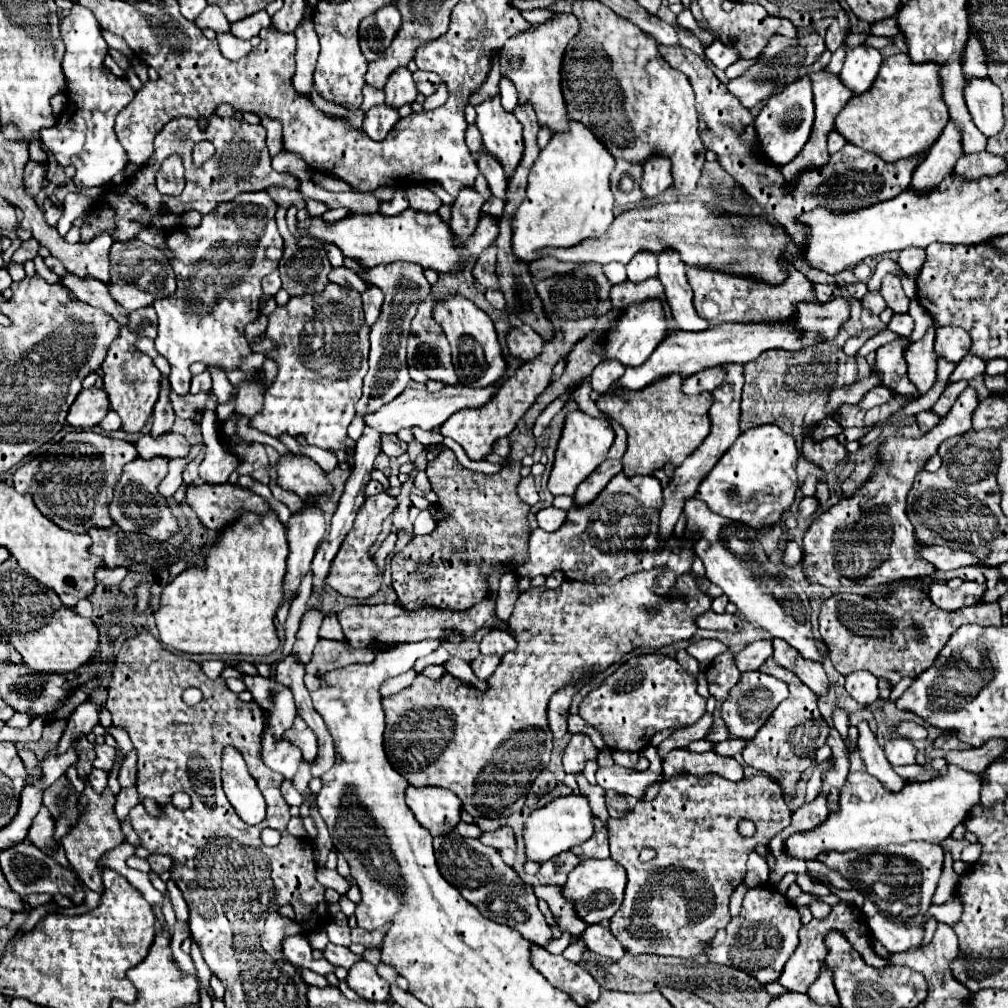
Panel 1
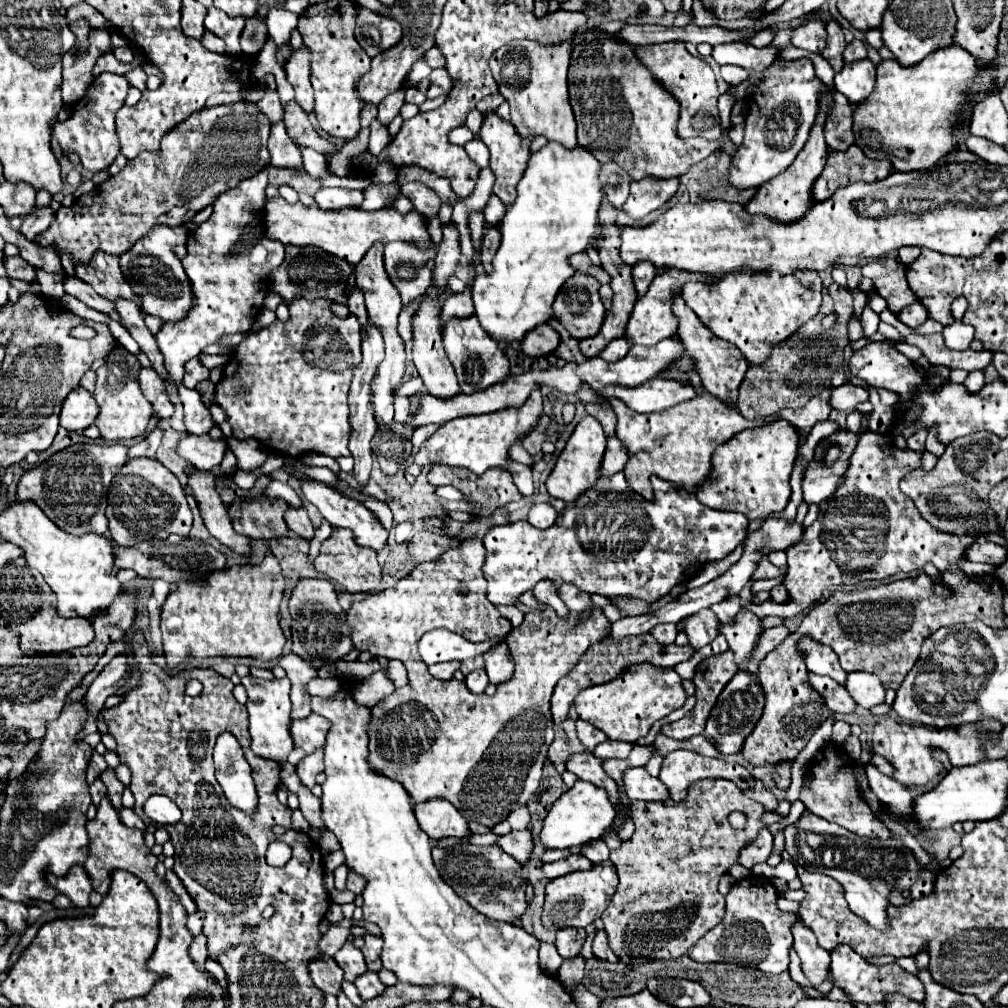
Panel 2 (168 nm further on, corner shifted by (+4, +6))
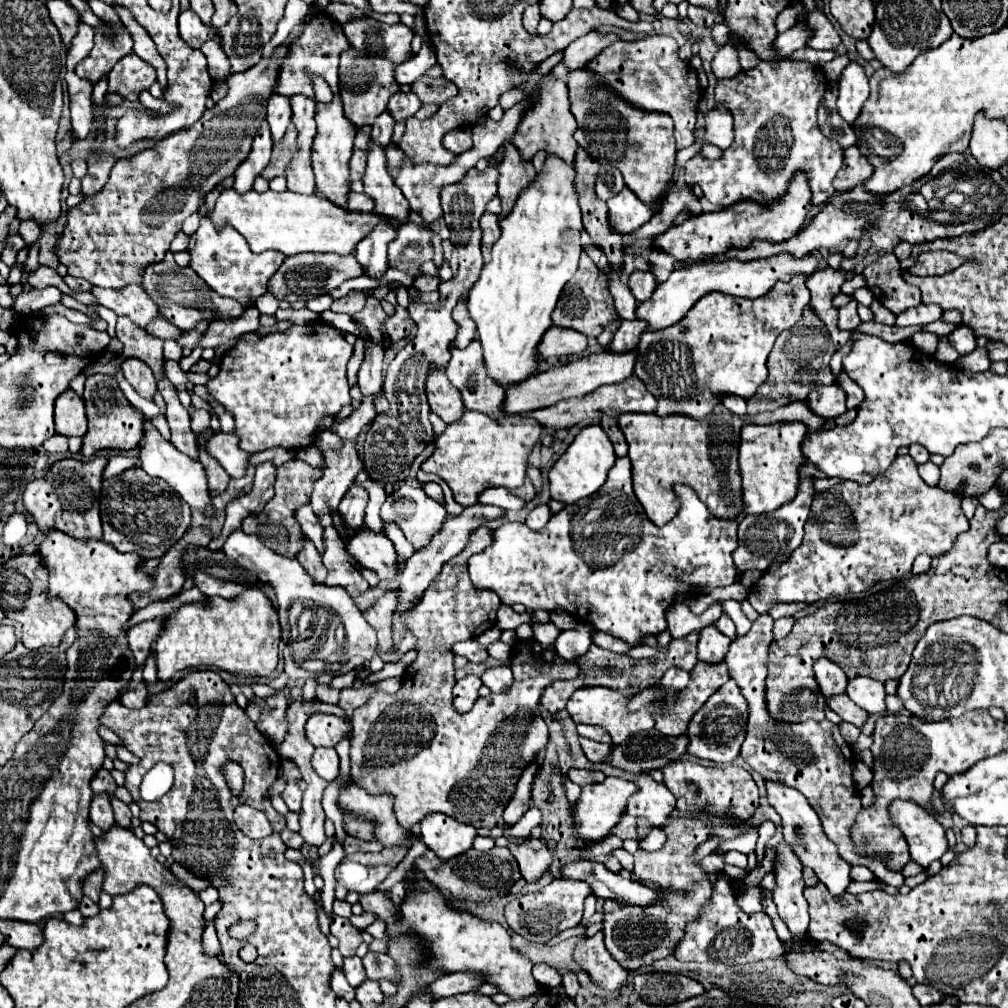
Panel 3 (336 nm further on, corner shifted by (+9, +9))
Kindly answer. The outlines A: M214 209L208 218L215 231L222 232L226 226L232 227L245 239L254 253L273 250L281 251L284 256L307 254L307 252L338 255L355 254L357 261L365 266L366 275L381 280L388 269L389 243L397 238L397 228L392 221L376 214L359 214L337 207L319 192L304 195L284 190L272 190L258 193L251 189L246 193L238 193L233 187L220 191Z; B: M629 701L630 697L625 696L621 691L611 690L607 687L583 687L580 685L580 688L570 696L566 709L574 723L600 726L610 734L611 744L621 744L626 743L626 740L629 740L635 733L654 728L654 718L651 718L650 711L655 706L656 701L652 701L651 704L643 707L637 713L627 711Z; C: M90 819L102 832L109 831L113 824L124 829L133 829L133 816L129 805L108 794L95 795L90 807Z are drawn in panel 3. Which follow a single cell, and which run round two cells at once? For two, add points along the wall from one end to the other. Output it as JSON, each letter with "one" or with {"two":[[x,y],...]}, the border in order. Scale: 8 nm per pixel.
{"A":{"two":[[381,216],[369,233],[357,243],[354,247],[354,252]]},"B":"one","C":{"two":[[111,796],[110,803],[116,823]]}}

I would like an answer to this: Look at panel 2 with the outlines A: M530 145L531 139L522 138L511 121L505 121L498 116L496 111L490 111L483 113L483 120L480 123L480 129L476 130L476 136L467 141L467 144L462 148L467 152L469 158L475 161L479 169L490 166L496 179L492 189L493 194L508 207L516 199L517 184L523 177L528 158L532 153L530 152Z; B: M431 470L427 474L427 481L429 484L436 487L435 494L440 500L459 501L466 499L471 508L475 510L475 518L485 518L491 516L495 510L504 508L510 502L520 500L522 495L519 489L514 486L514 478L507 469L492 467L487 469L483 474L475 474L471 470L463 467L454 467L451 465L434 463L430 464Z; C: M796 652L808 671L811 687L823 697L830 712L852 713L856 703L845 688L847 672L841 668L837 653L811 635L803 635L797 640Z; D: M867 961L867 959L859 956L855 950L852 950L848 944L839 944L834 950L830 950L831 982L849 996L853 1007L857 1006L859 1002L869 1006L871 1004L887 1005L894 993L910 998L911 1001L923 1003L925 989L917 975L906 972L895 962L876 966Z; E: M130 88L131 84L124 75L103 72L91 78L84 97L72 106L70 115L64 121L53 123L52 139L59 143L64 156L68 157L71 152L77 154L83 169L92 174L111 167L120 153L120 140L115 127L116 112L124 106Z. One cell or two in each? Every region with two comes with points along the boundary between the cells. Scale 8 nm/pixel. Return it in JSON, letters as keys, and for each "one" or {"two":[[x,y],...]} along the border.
{"A":{"two":[[476,136],[488,149],[490,165]]},"B":{"two":[[436,487],[442,484],[452,485],[465,498]]},"C":{"two":[[808,672],[813,671],[822,675],[828,675],[843,684]]},"D":"one","E":"one"}

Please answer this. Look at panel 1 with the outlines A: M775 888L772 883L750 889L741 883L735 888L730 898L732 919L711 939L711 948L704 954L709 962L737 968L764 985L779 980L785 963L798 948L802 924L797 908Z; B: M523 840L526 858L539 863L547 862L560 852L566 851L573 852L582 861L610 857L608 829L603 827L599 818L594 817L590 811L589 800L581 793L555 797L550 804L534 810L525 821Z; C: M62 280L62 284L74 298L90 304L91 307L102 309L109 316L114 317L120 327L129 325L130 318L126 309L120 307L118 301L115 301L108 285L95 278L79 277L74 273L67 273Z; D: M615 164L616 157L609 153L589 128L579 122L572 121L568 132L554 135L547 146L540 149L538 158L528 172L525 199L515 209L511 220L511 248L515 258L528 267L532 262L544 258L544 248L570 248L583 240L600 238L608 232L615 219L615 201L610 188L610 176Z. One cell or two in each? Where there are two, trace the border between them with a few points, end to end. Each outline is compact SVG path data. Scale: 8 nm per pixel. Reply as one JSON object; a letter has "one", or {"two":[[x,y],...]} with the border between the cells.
{"A":{"two":[[748,889],[741,900],[739,910],[733,917]]},"B":{"two":[[594,817],[593,830],[590,836],[585,841],[574,846],[570,851]]},"C":"one","D":"one"}

